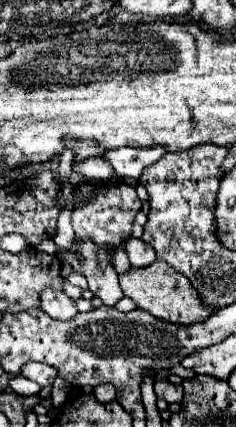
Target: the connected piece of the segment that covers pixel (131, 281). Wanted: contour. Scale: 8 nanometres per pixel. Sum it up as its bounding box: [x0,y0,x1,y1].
[119,260,211,324]

